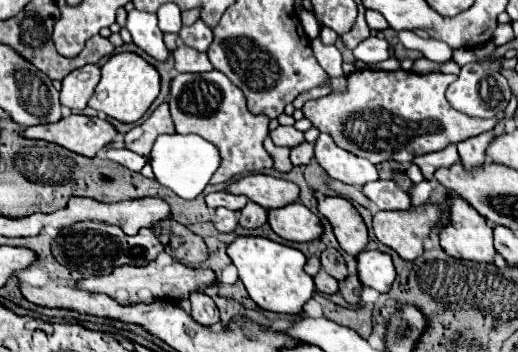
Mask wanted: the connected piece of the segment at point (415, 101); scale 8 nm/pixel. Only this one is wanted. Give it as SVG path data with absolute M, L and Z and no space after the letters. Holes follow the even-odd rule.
M362 69L354 71L348 75L348 91L346 93L330 93L320 99L306 101L302 111L304 117L312 121L320 131L326 131L334 137L334 141L342 147L348 149L350 153L368 159L370 163L378 165L382 161L398 161L398 163L412 163L414 157L440 151L450 143L460 143L468 137L480 135L484 131L490 131L496 125L496 119L480 121L478 117L468 117L460 113L458 109L452 109L446 99L446 87L456 79L454 74L429 73L418 75L414 71L378 71L378 69ZM410 123L436 123L436 125L410 125Z

